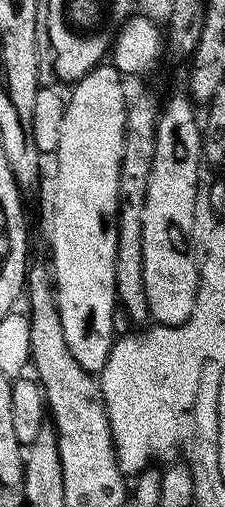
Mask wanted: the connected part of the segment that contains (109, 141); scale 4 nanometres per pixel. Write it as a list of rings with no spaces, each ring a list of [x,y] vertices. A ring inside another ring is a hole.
[[[101,66],[95,68],[89,76],[84,77],[75,85],[76,88],[70,92],[64,117],[62,118],[62,138],[60,148],[56,151],[54,163],[56,163],[56,197],[52,200],[52,264],[54,269],[54,291],[56,294],[56,305],[60,307],[62,314],[62,330],[66,334],[66,342],[70,354],[74,354],[74,360],[82,370],[93,374],[103,372],[108,364],[112,348],[118,339],[116,332],[116,312],[118,316],[118,301],[116,298],[116,263],[118,262],[118,210],[120,209],[120,167],[122,166],[122,154],[124,153],[124,135],[128,129],[128,110],[130,101],[124,97],[126,84],[122,75],[114,66]]]

